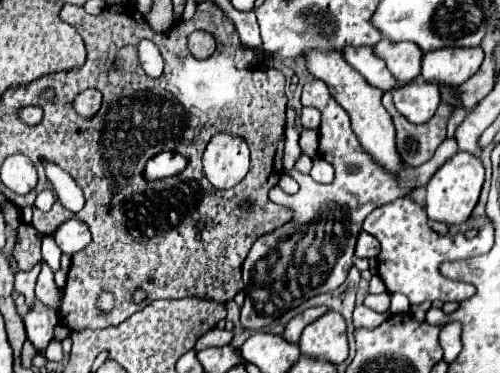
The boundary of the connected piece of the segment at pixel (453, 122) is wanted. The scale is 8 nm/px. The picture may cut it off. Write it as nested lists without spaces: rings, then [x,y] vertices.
[[[459,107],[453,112],[447,124],[447,138],[454,136],[458,125],[464,120],[465,117],[466,111],[463,107]]]

